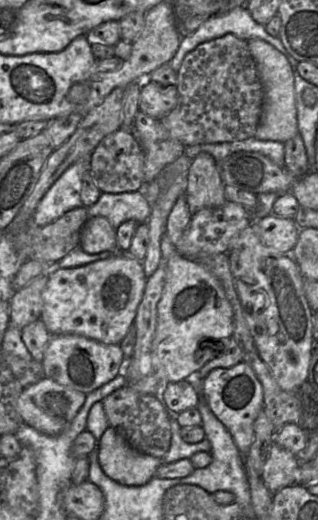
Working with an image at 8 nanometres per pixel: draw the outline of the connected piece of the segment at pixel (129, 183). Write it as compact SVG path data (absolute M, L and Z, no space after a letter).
M120 128L106 136L90 155L90 171L102 193L139 192L144 185L144 151L132 132Z

